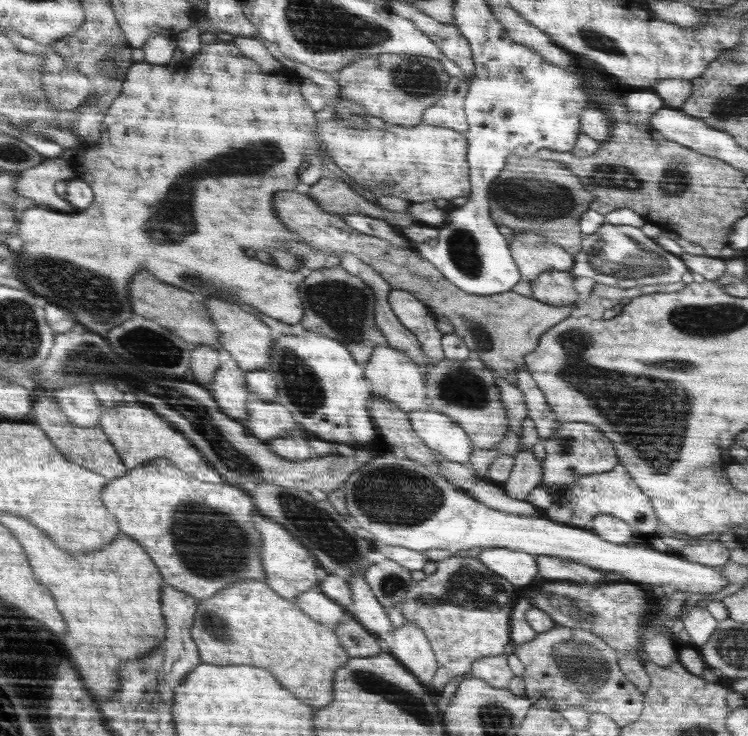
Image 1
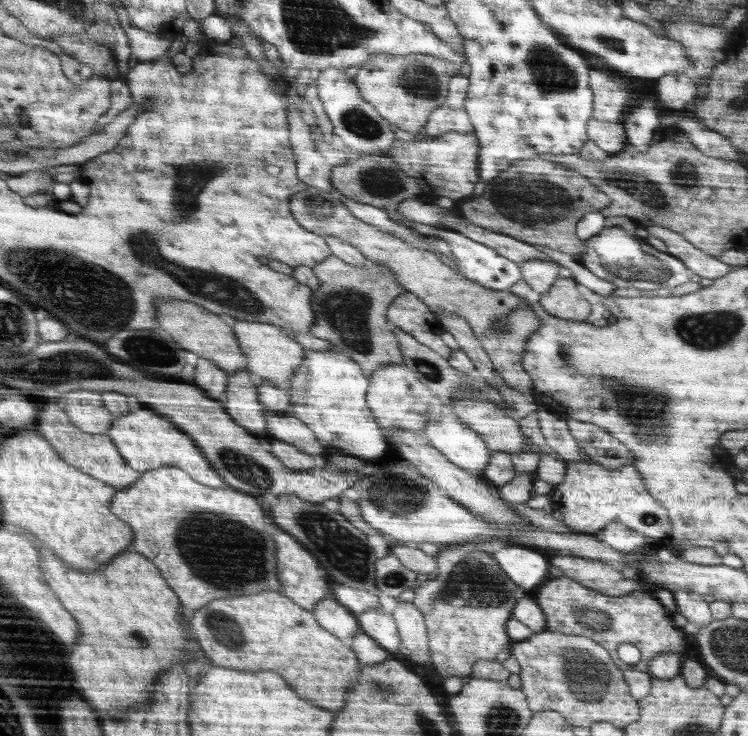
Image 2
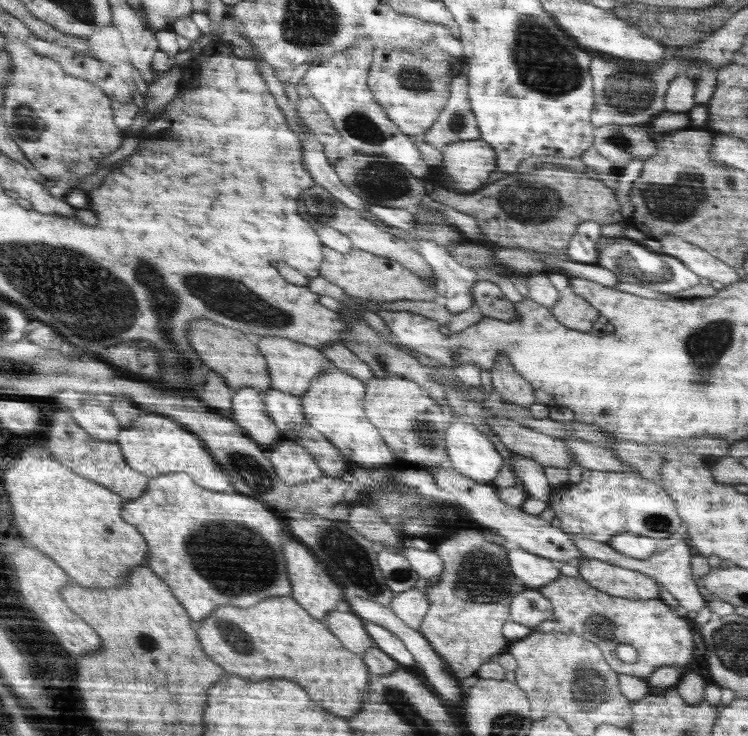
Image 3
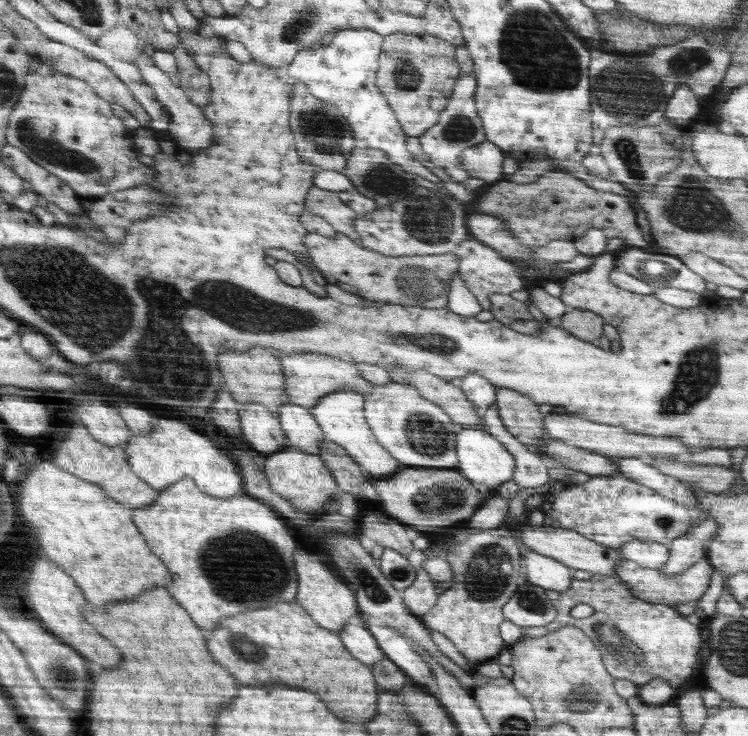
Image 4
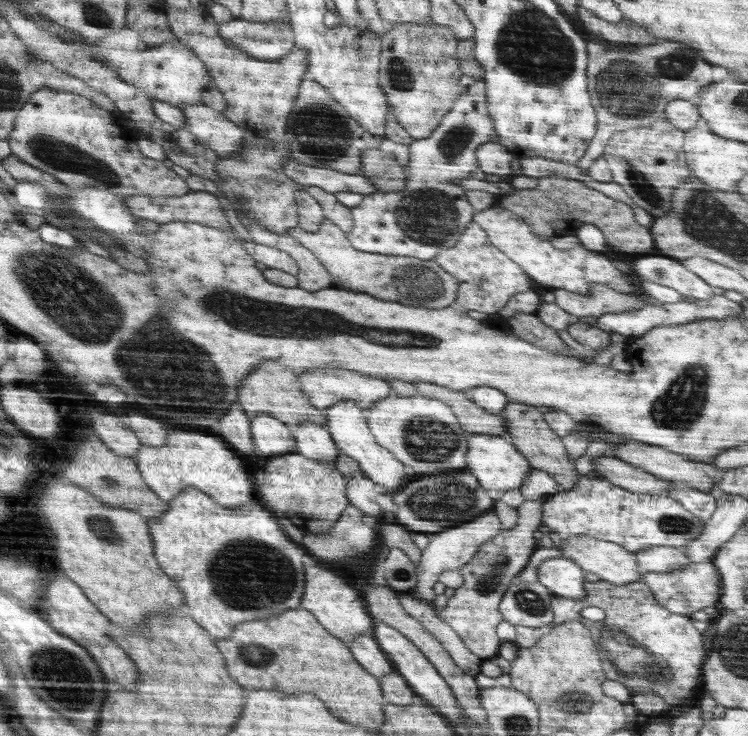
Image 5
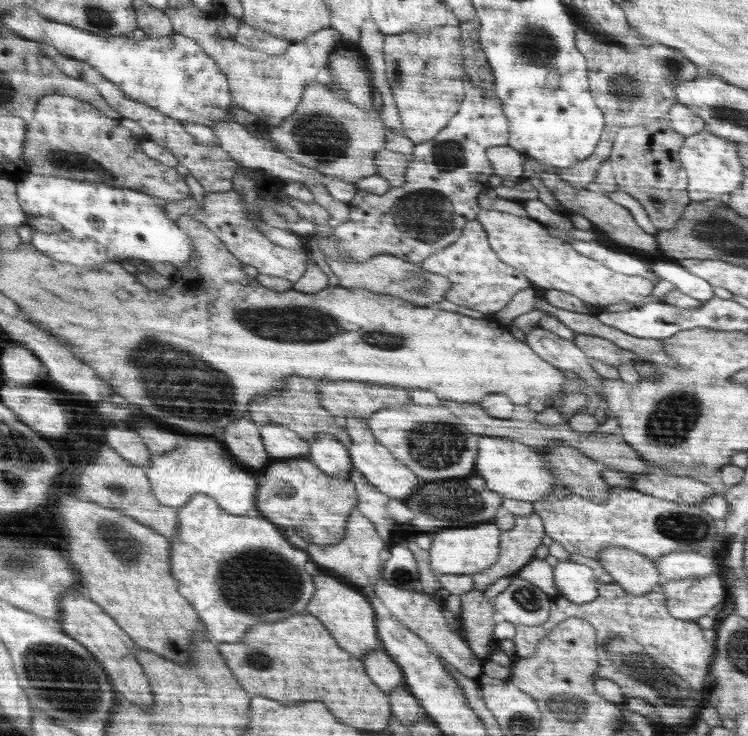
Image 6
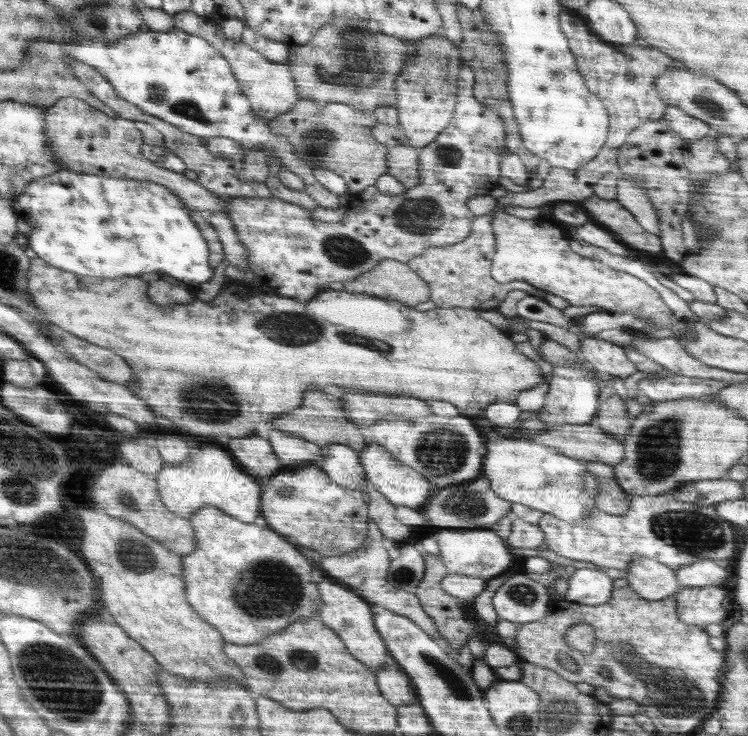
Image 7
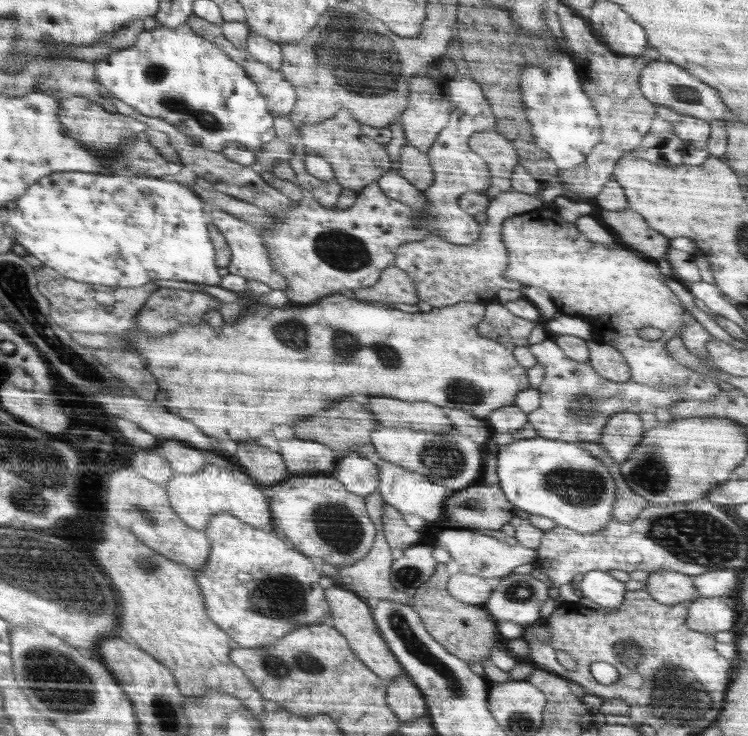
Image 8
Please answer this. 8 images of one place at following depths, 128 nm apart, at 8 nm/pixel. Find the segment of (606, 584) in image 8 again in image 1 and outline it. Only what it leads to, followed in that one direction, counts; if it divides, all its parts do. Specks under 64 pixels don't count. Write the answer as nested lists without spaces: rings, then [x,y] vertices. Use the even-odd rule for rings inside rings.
[[[504,547],[483,548],[477,559],[516,586],[529,586],[537,575],[535,555]]]

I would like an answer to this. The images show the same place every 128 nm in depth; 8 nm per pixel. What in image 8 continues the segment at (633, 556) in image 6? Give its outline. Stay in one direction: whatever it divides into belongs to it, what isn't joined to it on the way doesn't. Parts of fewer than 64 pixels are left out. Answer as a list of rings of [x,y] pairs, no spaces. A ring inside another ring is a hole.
[[[658,569],[648,573],[646,591],[662,604],[680,604],[697,599],[693,576],[679,572]]]

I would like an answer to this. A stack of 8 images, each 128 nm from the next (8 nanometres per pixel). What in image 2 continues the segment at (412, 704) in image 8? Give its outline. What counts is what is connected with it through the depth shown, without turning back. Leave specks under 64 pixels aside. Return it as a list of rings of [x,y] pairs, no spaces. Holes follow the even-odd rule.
[[[334,598],[316,603],[311,613],[320,627],[346,644],[361,631],[357,614]]]

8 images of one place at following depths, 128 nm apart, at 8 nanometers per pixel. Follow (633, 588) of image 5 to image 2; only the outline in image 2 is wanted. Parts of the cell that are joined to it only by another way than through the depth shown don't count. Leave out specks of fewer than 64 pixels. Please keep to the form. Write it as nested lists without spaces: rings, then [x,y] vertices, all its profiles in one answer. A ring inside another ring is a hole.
[[[561,576],[544,583],[543,588],[536,594],[536,599],[547,619],[546,631],[591,638],[610,652],[611,660],[620,668],[648,672],[651,661],[660,656],[661,652],[672,651],[674,654],[682,654],[684,650],[686,634],[682,634],[677,627],[674,628],[658,599],[654,600],[642,591],[622,596],[608,596],[580,584],[579,581]],[[624,643],[630,643],[640,650],[642,658],[638,664],[628,666],[622,660],[618,660],[618,645]]]

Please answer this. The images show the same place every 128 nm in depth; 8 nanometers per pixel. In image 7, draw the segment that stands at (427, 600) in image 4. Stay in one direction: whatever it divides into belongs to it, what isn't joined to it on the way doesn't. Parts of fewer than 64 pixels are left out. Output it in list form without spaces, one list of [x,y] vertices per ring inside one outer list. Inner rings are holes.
[[[491,528],[442,530],[436,534],[435,540],[439,546],[439,559],[443,561],[448,572],[452,574],[477,576],[488,580],[504,573],[517,561],[508,547],[504,545],[504,539]]]

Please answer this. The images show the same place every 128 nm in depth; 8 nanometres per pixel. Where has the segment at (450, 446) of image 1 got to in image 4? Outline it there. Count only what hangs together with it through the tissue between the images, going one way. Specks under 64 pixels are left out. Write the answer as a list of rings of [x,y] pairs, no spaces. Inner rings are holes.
[[[465,428],[460,430],[459,435],[456,436],[456,442],[458,442],[459,459],[456,469],[476,486],[491,494],[500,484],[512,478],[515,469],[514,457],[501,442],[490,434],[481,430]]]

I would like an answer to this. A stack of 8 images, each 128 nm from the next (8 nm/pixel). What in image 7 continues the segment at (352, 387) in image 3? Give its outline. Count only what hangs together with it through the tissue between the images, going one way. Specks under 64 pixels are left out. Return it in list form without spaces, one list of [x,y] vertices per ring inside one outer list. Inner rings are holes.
[[[367,439],[367,441],[366,448],[358,453],[368,484],[372,485],[395,506],[409,506],[410,508],[421,510],[430,494],[437,487],[434,484],[430,484],[419,472],[416,472],[416,469],[393,457],[387,448],[371,439]]]

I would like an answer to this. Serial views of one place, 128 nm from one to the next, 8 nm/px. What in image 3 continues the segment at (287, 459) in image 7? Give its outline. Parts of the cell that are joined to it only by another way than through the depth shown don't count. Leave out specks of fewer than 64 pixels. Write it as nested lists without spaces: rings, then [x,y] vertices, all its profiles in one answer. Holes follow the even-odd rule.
[[[253,388],[235,390],[231,400],[231,418],[244,428],[252,440],[265,446],[274,446],[282,437],[282,431],[268,416],[261,394]]]

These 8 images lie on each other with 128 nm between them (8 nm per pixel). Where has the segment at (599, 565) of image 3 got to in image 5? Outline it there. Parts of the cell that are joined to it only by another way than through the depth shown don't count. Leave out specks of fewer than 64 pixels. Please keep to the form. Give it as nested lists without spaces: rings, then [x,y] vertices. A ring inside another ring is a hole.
[[[710,561],[701,563],[688,563],[682,568],[670,572],[645,571],[641,574],[641,581],[647,584],[664,608],[682,616],[690,616],[696,610],[702,610],[707,606],[713,606],[720,596],[720,577],[716,568]]]

